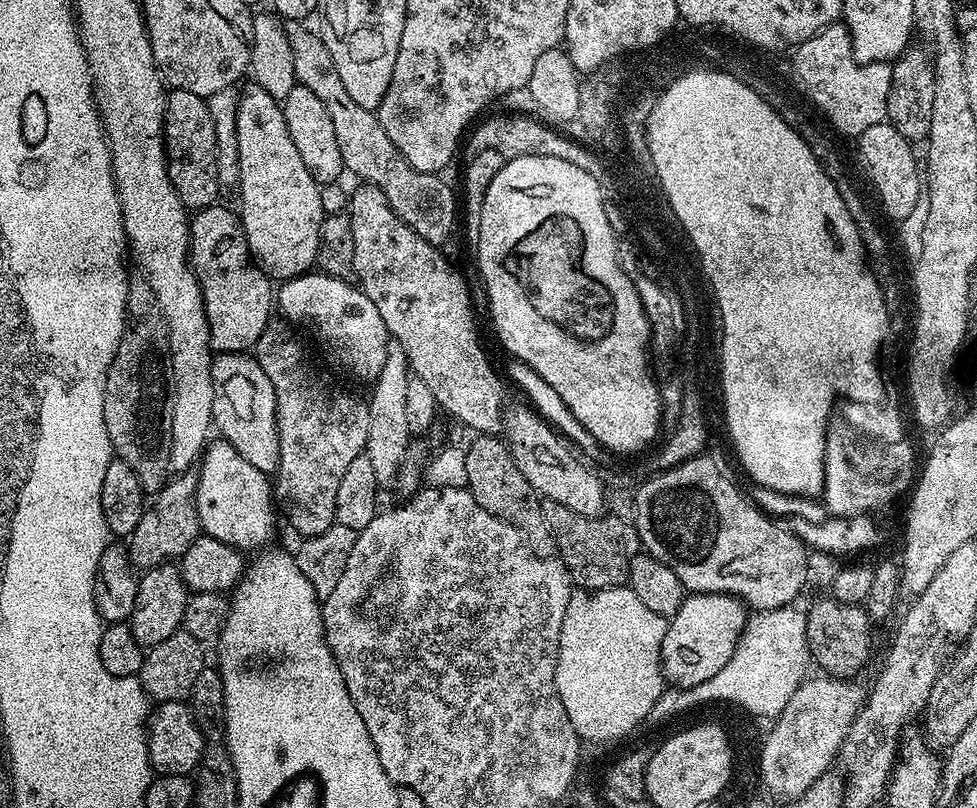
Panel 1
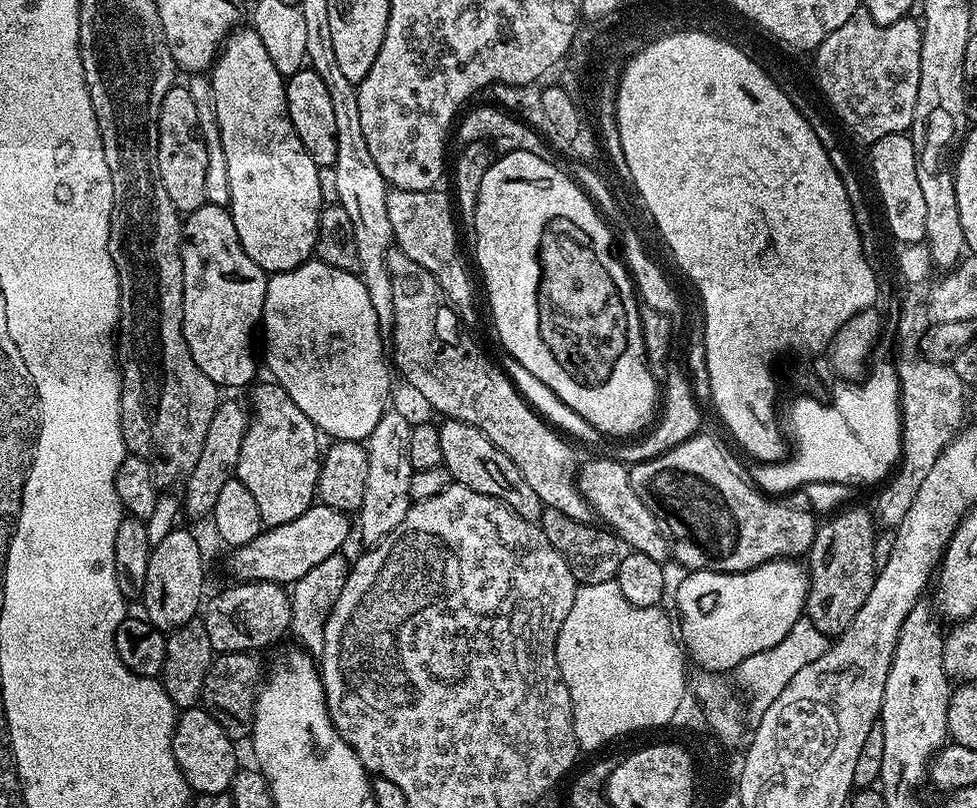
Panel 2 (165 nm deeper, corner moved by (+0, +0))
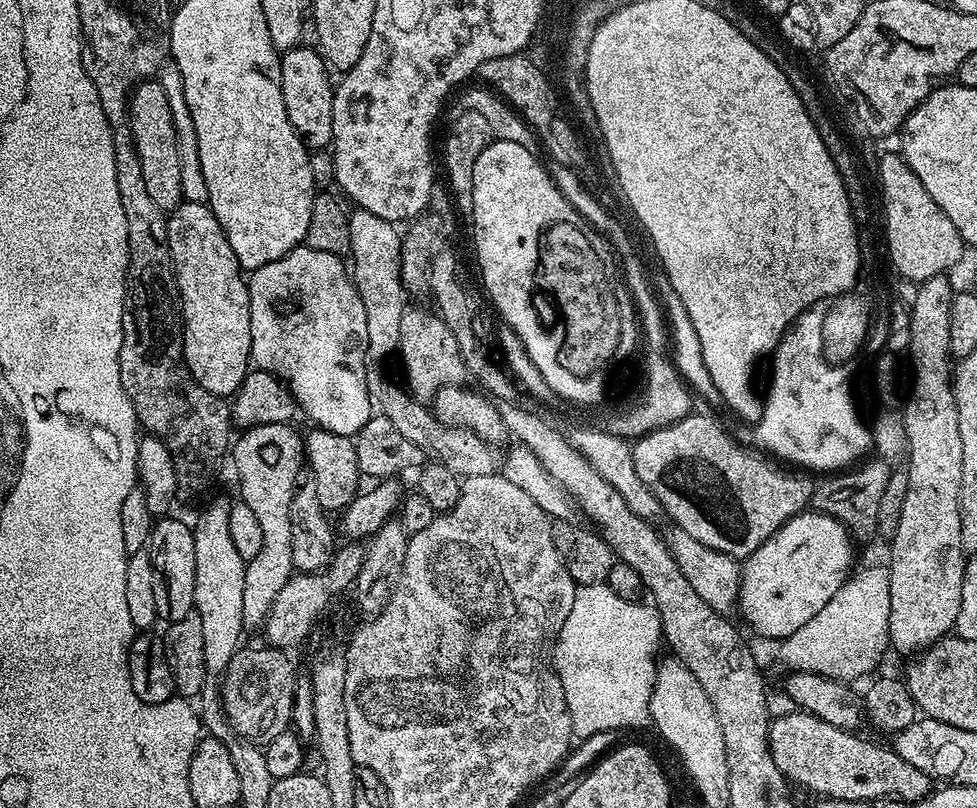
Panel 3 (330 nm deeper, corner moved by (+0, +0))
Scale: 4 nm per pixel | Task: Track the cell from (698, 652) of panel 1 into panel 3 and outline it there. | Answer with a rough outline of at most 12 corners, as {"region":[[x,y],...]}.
{"region":[[799,512],[743,561],[738,612],[783,642],[853,571],[848,529]]}

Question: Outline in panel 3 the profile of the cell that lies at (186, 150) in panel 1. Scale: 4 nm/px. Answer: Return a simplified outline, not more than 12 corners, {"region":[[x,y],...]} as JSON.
{"region":[[159,79],[132,89],[128,124],[154,206],[184,200],[170,102]]}

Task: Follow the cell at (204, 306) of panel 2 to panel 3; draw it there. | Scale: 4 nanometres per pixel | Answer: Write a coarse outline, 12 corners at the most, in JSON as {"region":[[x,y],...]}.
{"region":[[207,204],[167,213],[184,360],[210,394],[250,371],[245,273]]}

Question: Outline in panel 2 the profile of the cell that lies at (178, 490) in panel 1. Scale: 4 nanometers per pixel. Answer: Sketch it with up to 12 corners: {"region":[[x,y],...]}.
{"region":[[221,399],[186,477],[182,512],[211,517],[233,479],[250,412]]}

